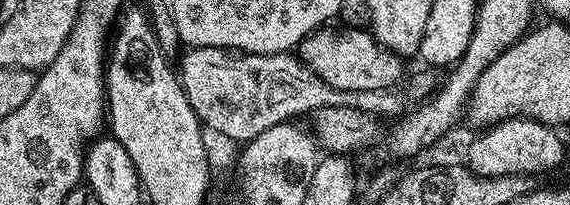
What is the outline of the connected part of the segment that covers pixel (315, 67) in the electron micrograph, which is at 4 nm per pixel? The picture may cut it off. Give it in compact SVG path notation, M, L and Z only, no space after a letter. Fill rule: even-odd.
M326 25L313 31L303 40L299 48L299 58L323 81L341 90L383 89L398 86L397 82L400 81L401 74L405 71L404 65L401 64L404 63L402 56L395 55L386 47L382 47L368 30L360 31L357 27L345 27L342 31L332 31L331 28L332 26Z

